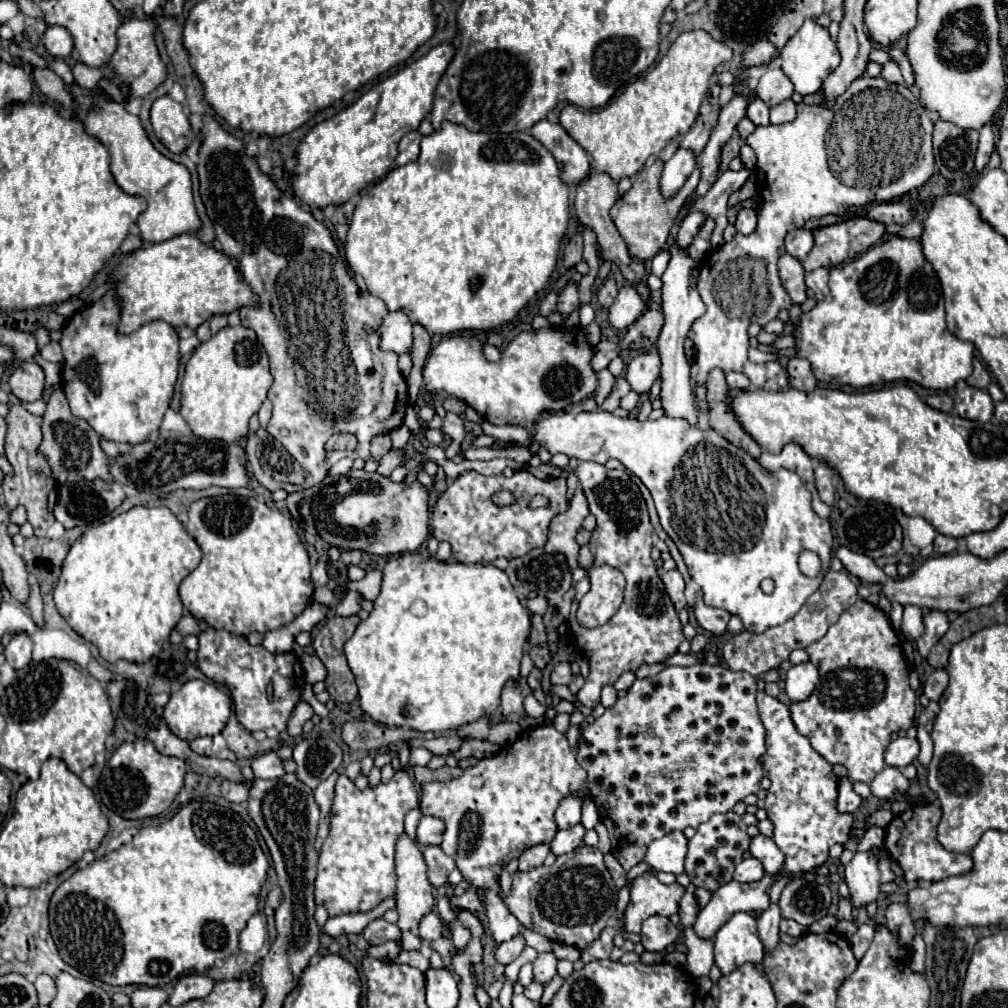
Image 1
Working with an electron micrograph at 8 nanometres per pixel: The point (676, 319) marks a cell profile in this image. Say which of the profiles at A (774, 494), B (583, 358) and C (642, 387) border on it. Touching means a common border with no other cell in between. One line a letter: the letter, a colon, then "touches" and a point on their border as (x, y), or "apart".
A: touches (683, 419)
B: apart
C: touches (660, 360)

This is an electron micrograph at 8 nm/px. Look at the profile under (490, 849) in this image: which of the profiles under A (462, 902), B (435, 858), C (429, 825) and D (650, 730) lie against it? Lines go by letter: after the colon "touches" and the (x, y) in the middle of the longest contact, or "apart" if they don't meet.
A: touches (481, 896)
B: touches (448, 855)
C: touches (439, 819)
D: touches (583, 769)

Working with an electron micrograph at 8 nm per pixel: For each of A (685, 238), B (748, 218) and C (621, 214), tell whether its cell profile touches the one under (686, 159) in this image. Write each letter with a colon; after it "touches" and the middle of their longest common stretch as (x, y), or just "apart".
A: apart
B: apart
C: touches (678, 189)

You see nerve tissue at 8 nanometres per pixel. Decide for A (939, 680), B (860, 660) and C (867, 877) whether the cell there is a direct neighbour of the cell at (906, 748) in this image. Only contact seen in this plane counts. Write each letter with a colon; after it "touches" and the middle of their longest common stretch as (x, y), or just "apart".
A: apart
B: touches (884, 751)
C: apart

